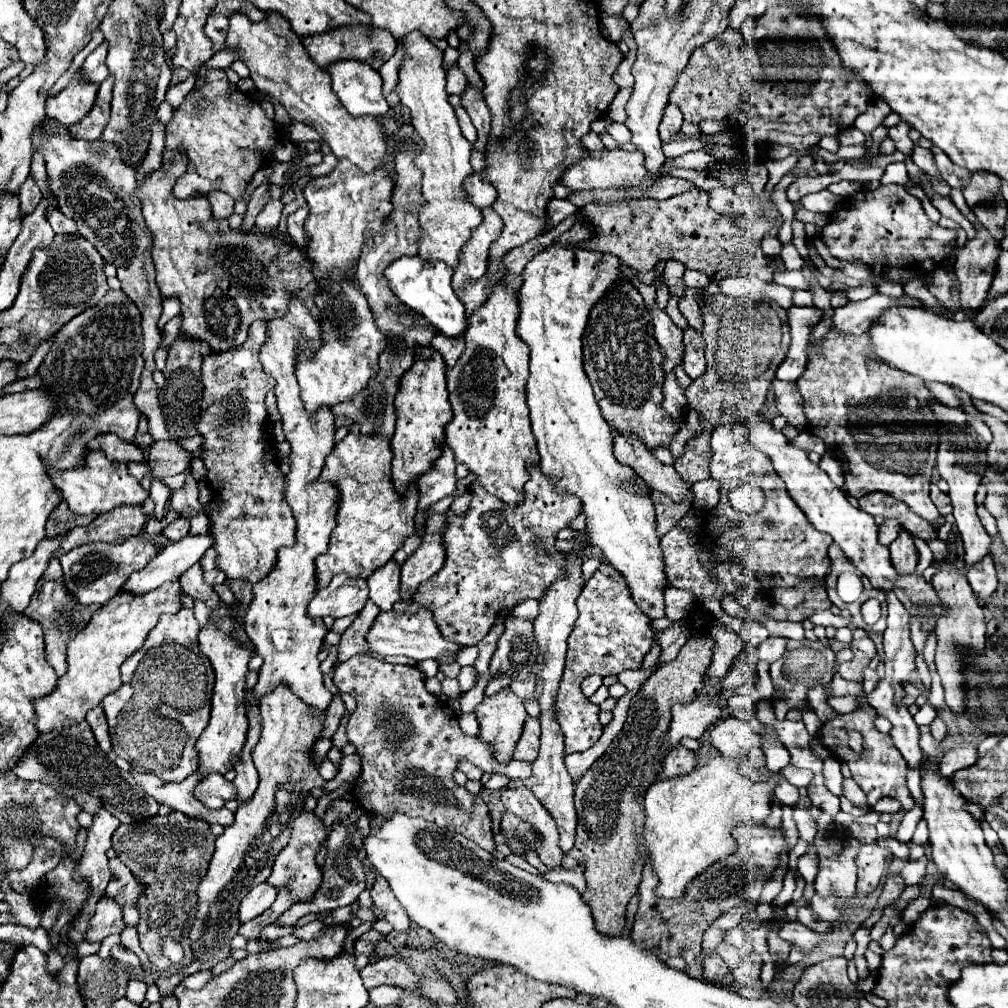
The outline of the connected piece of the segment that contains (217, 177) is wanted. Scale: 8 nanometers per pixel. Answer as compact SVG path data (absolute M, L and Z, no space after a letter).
M207 70L203 86L193 88L185 96L183 104L173 110L173 118L167 124L165 156L169 158L179 146L189 156L189 168L173 188L175 196L205 196L211 190L223 190L239 200L247 180L267 164L275 136L277 126L265 116L257 100L231 84L225 70Z

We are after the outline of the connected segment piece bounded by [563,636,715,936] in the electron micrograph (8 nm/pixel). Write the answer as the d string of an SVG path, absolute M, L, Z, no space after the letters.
M691 636L681 648L679 656L659 666L659 670L641 686L629 706L629 716L621 734L611 742L605 754L595 760L589 772L575 786L575 808L577 808L577 840L571 852L563 858L565 868L585 864L587 890L583 900L591 906L599 932L615 936L623 932L625 908L637 894L643 870L645 848L641 844L643 828L643 768L649 758L665 754L661 736L669 730L673 704L693 702L703 688L703 676L713 656L711 636Z

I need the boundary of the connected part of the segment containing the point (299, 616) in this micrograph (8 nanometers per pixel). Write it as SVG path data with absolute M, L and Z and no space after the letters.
M293 298L289 312L283 318L267 322L267 342L261 348L261 364L267 374L277 380L275 396L277 406L283 416L285 440L291 444L291 470L285 480L285 502L291 506L297 520L297 544L279 550L279 560L269 576L253 586L253 602L247 606L247 616L243 620L249 640L255 644L257 654L263 658L259 670L259 682L253 692L257 700L273 692L279 684L291 688L291 692L309 704L315 714L327 712L333 694L323 684L323 672L319 668L317 654L325 640L327 628L323 618L311 618L307 614L307 604L315 598L317 578L315 578L315 558L325 554L329 548L331 528L335 528L335 516L339 510L339 488L333 482L319 482L325 458L335 448L335 416L329 408L321 408L319 416L311 416L303 408L299 396L299 384L295 378L295 364L299 350L311 358L319 348L319 324L311 318L307 308L299 298Z

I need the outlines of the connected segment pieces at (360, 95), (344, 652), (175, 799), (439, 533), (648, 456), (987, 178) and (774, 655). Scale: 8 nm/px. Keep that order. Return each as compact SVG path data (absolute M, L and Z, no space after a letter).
M337 60L327 66L331 76L331 88L341 104L353 116L385 116L389 112L383 98L383 80L377 70L357 60Z
M367 602L363 612L355 618L355 622L341 634L341 642L337 644L335 664L341 664L345 660L349 660L351 656L369 650L369 644L365 638L367 638L367 632L371 628L373 620L377 618L377 614L379 614L379 608L375 608L373 602Z
M133 772L135 782L149 794L153 796L159 804L169 806L171 810L179 810L187 816L193 818L201 818L209 824L217 822L221 826L231 826L233 824L233 814L227 808L219 808L215 812L211 812L209 808L205 808L195 796L193 796L193 788L199 784L199 776L191 774L185 782L179 784L167 784L147 772Z
M433 514L427 518L427 532L421 546L401 566L403 600L411 600L411 594L419 588L419 584L443 568L447 560L443 546L443 528L447 528L445 514Z
M613 432L613 446L615 458L621 464L631 466L643 484L647 484L647 488L659 490L675 502L693 500L691 488L681 480L675 468L659 462L635 434Z
M973 174L971 182L963 188L965 202L973 208L979 200L987 200L987 196L993 196L999 192L999 180L995 180L993 174Z
M769 636L765 642L759 644L757 648L757 660L765 660L765 662L775 662L785 654L785 644L787 638L777 638L777 636Z

